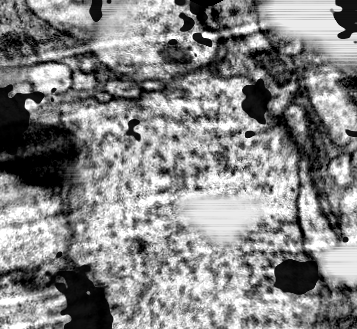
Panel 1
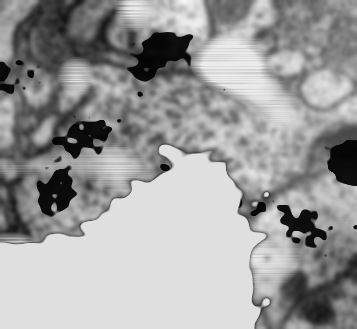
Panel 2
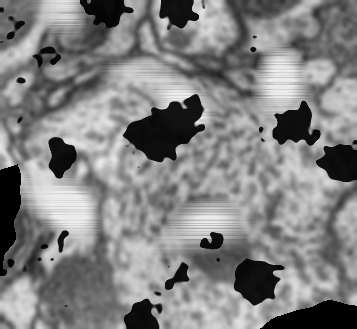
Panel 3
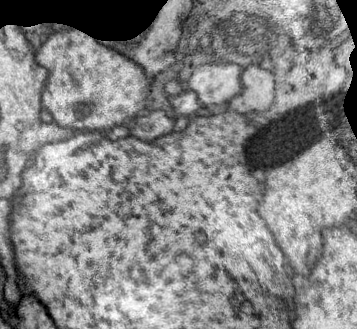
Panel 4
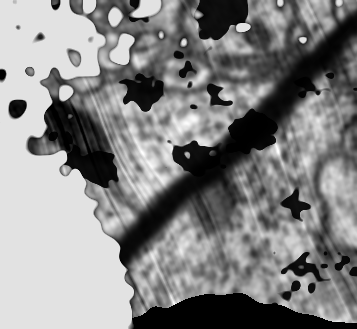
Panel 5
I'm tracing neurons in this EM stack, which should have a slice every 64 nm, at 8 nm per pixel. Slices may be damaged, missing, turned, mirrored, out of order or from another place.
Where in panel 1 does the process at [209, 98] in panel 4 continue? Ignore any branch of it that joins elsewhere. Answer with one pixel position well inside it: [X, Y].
[48, 79]

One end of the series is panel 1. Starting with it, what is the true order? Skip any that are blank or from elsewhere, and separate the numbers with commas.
1, 4, 5, 3, 2

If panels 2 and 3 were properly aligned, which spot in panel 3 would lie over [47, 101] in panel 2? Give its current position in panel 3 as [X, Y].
[63, 76]

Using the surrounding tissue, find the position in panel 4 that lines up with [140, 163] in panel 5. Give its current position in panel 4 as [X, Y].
[224, 173]

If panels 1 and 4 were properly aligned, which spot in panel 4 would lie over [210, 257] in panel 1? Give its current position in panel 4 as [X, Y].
[163, 313]

